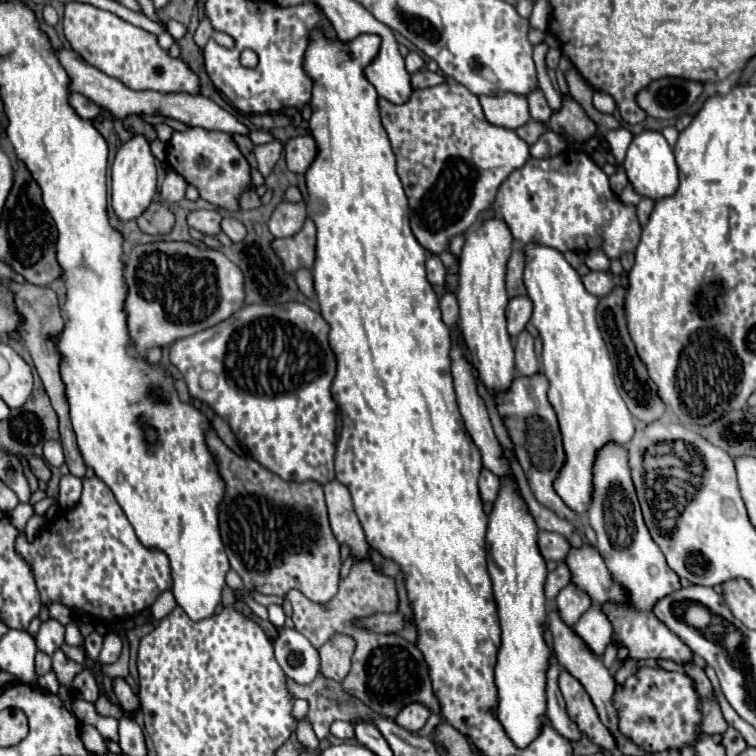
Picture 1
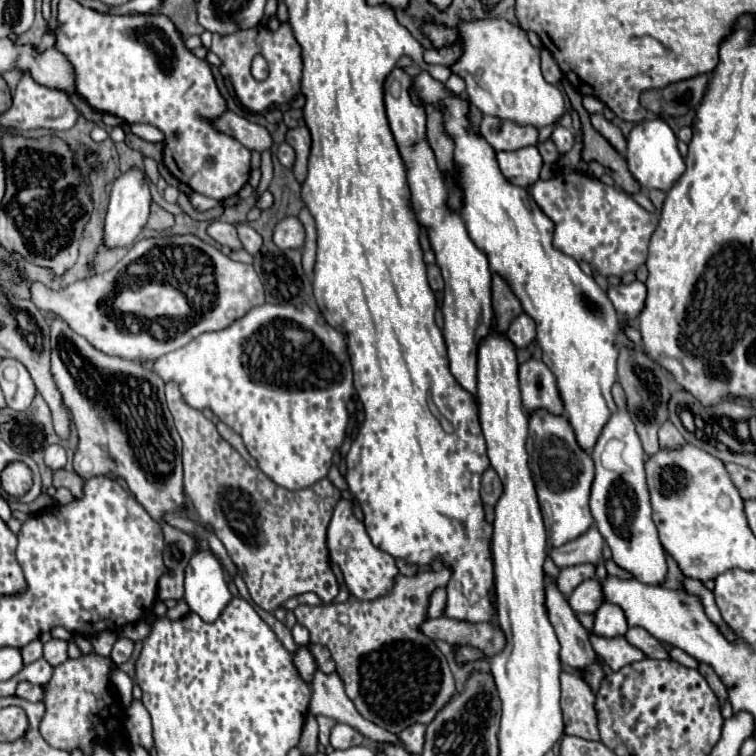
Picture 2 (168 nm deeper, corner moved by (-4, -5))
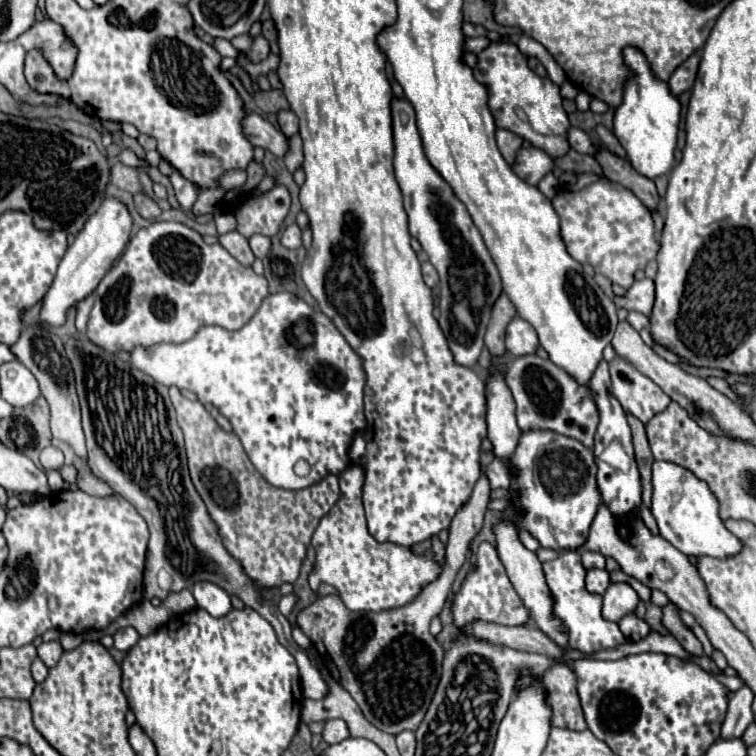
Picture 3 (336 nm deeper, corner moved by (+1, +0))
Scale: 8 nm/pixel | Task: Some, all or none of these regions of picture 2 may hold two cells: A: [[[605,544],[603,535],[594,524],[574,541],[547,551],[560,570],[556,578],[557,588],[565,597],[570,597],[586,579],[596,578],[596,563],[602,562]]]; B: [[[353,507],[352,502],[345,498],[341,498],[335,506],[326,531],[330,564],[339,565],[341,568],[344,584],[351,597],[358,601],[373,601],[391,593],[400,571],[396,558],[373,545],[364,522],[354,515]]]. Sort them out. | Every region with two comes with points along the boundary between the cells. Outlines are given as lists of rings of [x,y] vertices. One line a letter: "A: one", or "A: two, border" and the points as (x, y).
A: two, border (595, 564), (593, 562), (583, 562), (559, 569)
B: one

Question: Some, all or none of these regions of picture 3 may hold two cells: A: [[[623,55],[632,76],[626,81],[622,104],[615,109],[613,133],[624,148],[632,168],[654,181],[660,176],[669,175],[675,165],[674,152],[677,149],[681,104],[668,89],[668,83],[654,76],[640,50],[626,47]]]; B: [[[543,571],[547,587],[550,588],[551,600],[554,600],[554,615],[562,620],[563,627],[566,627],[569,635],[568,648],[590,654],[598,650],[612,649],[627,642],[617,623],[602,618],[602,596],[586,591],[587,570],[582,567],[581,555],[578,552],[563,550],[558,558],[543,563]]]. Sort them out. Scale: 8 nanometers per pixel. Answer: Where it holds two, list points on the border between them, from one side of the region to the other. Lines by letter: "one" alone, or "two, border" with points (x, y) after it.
A: one
B: one

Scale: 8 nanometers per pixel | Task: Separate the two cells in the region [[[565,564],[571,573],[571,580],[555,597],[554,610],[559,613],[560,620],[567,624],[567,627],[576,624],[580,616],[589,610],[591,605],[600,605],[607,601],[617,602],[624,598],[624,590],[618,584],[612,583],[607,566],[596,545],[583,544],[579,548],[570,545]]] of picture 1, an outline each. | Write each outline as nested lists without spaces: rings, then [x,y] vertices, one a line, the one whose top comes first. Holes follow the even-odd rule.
[[[583,544],[579,548],[570,545],[565,564],[571,573],[570,584],[591,597],[592,605],[607,601],[620,601],[624,590],[612,583],[607,566],[596,545]]]
[[[569,583],[555,597],[554,610],[559,613],[560,620],[567,627],[572,627],[591,605],[591,597]]]

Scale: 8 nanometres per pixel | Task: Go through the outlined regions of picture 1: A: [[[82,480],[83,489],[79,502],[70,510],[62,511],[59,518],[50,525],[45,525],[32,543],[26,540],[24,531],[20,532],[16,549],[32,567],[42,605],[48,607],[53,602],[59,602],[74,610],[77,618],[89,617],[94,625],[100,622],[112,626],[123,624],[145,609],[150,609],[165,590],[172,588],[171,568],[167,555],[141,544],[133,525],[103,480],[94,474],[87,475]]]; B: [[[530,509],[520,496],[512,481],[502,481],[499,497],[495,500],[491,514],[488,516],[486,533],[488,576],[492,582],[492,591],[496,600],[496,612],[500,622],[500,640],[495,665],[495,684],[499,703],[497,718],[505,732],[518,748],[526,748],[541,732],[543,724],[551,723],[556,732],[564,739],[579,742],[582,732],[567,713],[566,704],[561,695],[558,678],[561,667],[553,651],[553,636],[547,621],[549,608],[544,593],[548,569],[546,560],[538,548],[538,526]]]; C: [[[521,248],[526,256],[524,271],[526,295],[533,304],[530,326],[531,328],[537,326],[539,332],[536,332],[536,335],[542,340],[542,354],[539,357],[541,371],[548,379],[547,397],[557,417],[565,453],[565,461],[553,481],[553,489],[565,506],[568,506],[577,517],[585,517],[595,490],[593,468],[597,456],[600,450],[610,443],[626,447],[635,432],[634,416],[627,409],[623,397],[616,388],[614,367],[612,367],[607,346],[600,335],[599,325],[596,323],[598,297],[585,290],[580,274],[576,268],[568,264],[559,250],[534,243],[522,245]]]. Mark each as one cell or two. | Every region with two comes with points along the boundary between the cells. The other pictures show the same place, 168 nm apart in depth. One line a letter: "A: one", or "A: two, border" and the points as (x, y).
A: one
B: two, border (546, 620), (542, 624), (542, 637), (549, 652), (544, 687), (545, 714), (548, 720)
C: one

